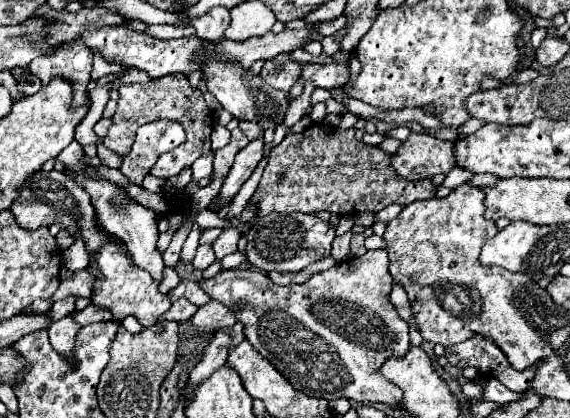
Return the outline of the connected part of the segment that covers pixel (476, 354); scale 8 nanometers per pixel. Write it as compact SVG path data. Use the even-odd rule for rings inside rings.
M474 334L472 338L460 344L448 346L446 358L450 364L458 368L474 366L482 374L496 376L512 392L526 392L534 378L534 370L538 368L536 364L526 370L512 368L512 364L504 356L504 352L496 346L496 342L482 334Z

